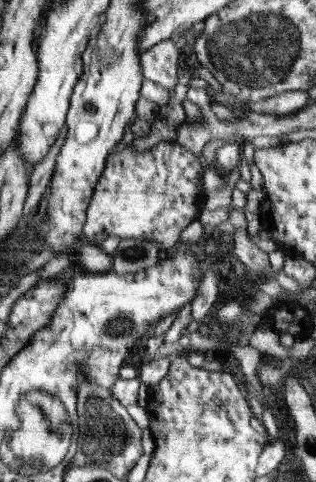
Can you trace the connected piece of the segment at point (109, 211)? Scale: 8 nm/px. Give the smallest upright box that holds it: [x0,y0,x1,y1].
[83,141,206,249]

